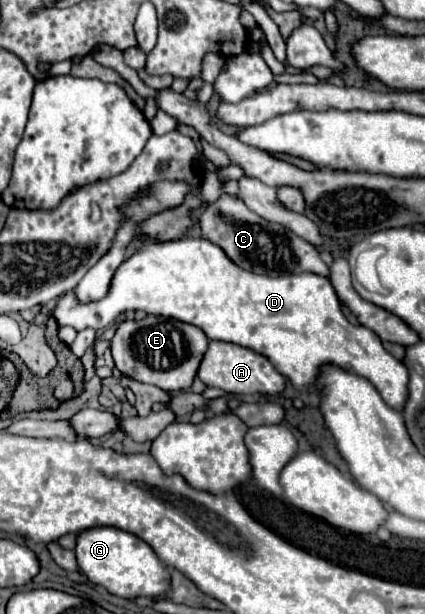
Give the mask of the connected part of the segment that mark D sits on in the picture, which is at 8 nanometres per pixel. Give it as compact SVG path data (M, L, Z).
M181 237L181 239L173 239L165 243L149 239L141 243L139 249L121 263L121 267L117 267L111 279L109 291L103 299L93 303L81 303L75 291L67 291L65 295L61 295L61 299L53 307L53 317L57 319L59 325L71 325L77 331L87 327L99 331L111 325L113 321L117 321L121 313L139 311L139 309L149 315L163 315L183 323L191 323L199 327L209 339L237 343L265 355L273 363L273 367L281 371L281 375L285 375L297 389L313 387L319 367L325 363L331 363L349 373L369 379L389 407L401 411L405 405L407 381L409 381L407 367L383 349L381 339L371 329L349 323L349 319L341 311L339 299L327 277L321 277L315 273L299 273L299 275L285 275L285 277L255 275L237 267L225 255L225 251L221 251L221 247L217 247L215 243L209 243L207 239Z

